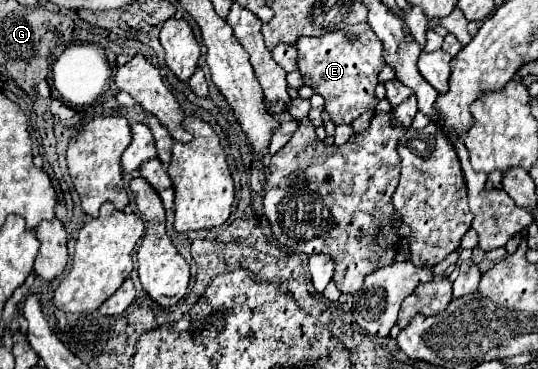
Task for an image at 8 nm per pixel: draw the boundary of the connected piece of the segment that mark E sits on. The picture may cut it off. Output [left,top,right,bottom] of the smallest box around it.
[297,22,385,126]

